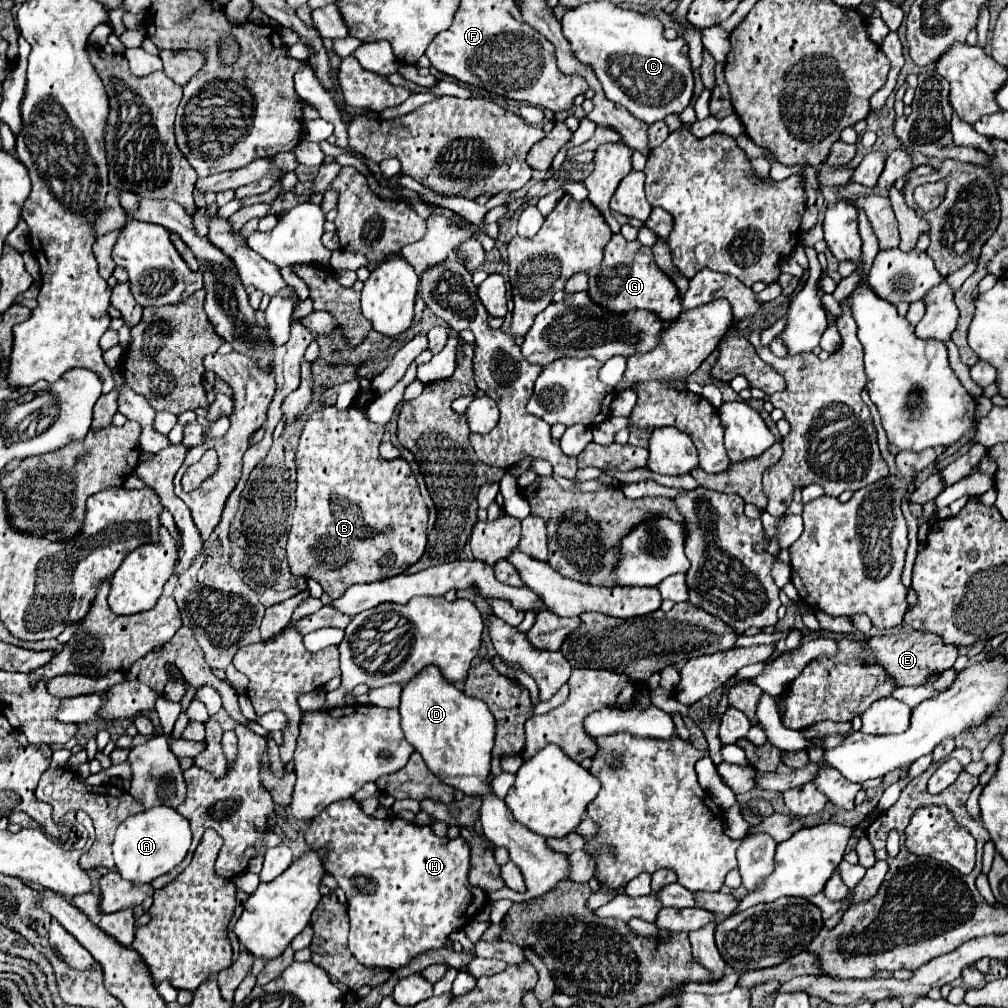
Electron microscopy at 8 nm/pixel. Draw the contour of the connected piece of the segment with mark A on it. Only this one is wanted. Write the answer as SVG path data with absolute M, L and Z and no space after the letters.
M160 804L140 814L128 816L116 830L112 852L116 870L124 880L130 882L152 882L154 878L170 872L178 866L186 854L188 844L192 844L192 828L190 822L172 806Z

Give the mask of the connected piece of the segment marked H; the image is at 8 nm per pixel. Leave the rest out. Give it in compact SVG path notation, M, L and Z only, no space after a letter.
M346 798L330 804L310 822L306 842L310 848L328 850L326 870L336 878L348 898L350 952L364 966L378 966L386 970L404 966L412 956L444 946L450 932L462 930L466 922L484 906L486 892L482 888L472 888L468 882L470 846L462 836L454 840L448 836L440 838L430 826L418 826L398 816L378 820L364 814L358 800Z

